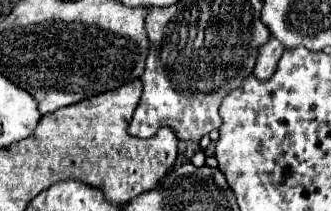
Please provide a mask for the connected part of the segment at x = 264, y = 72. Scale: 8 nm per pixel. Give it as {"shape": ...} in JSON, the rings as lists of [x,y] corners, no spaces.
{"shape":[[[269,36],[267,44],[263,44],[263,48],[259,48],[259,56],[257,56],[257,64],[255,64],[255,76],[259,80],[269,80],[269,76],[275,72],[275,66],[283,54],[283,44],[279,44],[279,40],[275,40],[273,36]]]}

